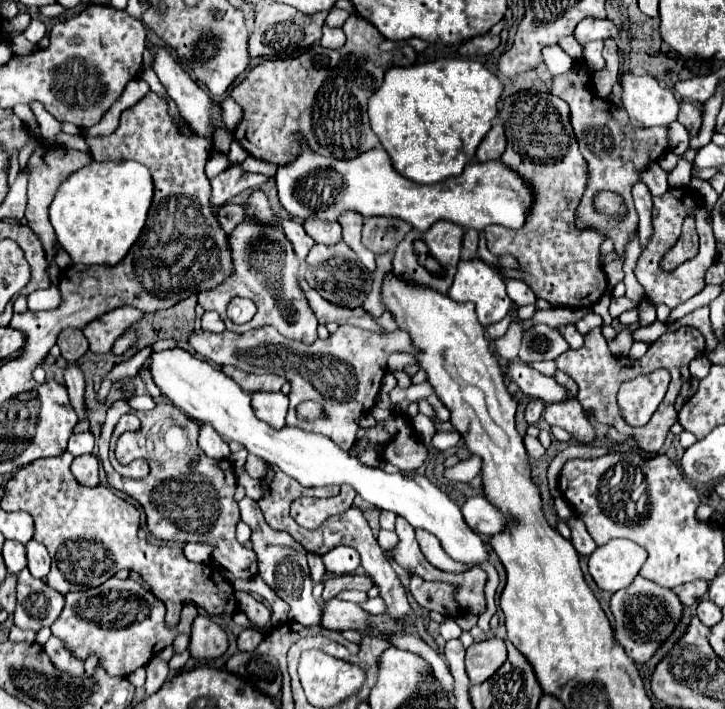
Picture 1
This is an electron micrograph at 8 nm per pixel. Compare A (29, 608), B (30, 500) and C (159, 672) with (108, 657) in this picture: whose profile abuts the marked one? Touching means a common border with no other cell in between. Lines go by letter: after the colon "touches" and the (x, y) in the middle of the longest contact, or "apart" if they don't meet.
A: touches (60, 613)
B: touches (165, 609)
C: touches (150, 661)

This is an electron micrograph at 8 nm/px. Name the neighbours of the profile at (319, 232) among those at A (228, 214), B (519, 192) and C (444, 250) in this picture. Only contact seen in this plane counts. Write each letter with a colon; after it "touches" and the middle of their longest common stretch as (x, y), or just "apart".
A: apart
B: touches (320, 219)
C: apart

